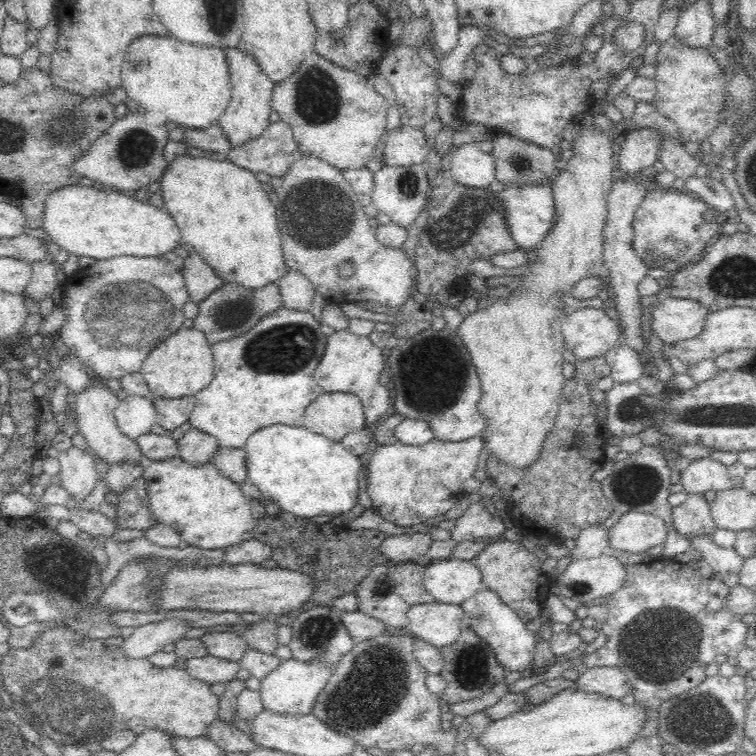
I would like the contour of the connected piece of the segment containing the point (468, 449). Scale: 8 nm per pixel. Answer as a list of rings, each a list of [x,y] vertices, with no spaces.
[[[478,437],[460,442],[432,439],[420,446],[408,446],[396,441],[394,444],[377,445],[369,453],[370,460],[364,471],[367,475],[367,494],[372,500],[373,509],[388,522],[398,526],[412,526],[446,514],[462,496],[462,483],[474,476],[478,466],[478,456],[483,448],[483,440]]]

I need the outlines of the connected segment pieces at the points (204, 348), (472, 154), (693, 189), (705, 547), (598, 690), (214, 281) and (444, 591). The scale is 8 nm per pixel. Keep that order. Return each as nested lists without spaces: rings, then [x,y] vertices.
[[[194,327],[179,328],[175,333],[162,339],[159,346],[148,353],[140,370],[148,385],[150,397],[153,399],[182,398],[194,396],[206,388],[211,383],[214,374],[211,348],[212,345],[208,344],[206,335]]]
[[[472,142],[455,148],[449,172],[453,180],[461,186],[484,189],[496,181],[496,161],[491,154],[478,149]]]
[[[709,175],[704,177],[690,176],[686,180],[683,191],[697,195],[708,208],[718,213],[721,222],[734,220],[737,209],[731,194],[721,182],[717,182]]]
[[[710,534],[696,536],[691,548],[698,549],[701,561],[711,567],[713,576],[720,579],[730,590],[738,585],[739,574],[745,558],[737,555],[733,548],[722,548],[714,544]]]
[[[596,667],[581,670],[575,681],[577,691],[603,695],[622,701],[631,693],[628,678],[618,668]]]
[[[189,250],[181,271],[185,278],[189,300],[196,304],[206,300],[212,292],[223,286],[221,278],[196,251]]]
[[[452,557],[427,561],[423,585],[434,601],[456,605],[485,588],[480,569],[472,561]]]

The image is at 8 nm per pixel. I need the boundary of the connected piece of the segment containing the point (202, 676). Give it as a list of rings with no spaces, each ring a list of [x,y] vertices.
[[[211,655],[188,659],[184,663],[185,670],[190,676],[208,685],[232,681],[241,668],[239,662],[220,660]]]

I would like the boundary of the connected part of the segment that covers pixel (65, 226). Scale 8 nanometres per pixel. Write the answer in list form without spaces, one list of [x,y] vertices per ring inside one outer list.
[[[68,186],[52,192],[46,200],[46,207],[41,227],[53,242],[64,248],[68,254],[79,256],[82,262],[99,261],[115,256],[156,257],[166,254],[182,245],[180,230],[174,218],[165,211],[134,197],[118,192],[104,192],[90,186]]]

